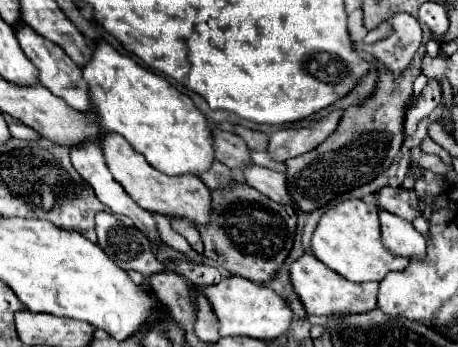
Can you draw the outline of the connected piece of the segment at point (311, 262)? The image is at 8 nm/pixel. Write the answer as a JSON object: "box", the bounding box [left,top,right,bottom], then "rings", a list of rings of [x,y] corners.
{"box":[290,252,378,316],"rings":[[[308,252],[302,254],[296,262],[292,262],[290,282],[292,282],[292,288],[298,294],[298,298],[304,304],[308,314],[316,314],[316,316],[328,316],[328,314],[334,314],[334,312],[360,314],[360,312],[368,312],[368,310],[376,308],[378,284],[374,284],[374,282],[356,284],[356,282],[350,282],[350,280],[344,280],[342,276],[332,272],[328,266],[320,264],[320,260],[316,260]]]}

